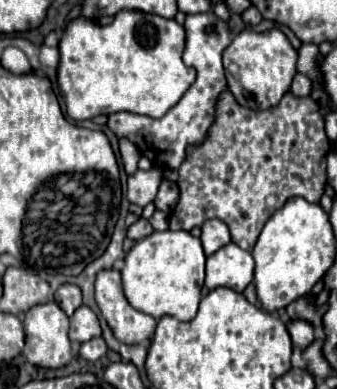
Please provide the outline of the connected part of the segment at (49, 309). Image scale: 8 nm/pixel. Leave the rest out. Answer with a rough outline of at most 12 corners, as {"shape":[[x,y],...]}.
{"shape":[[59,304],[25,312],[23,356],[39,368],[71,362]]}

